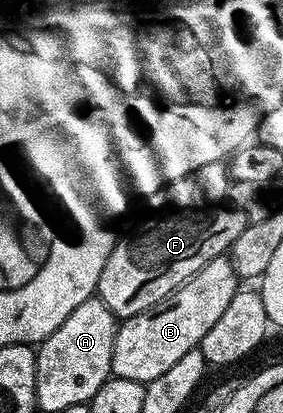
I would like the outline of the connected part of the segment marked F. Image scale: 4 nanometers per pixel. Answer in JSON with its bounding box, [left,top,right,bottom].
[96,154,266,320]

